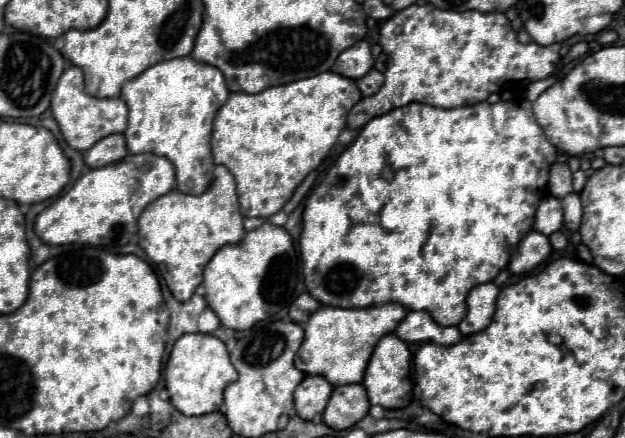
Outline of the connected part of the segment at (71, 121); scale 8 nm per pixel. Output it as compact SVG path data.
M70 66L68 70L64 70L62 78L58 80L50 110L60 126L60 132L66 144L80 152L88 150L90 146L94 146L94 142L98 142L104 136L124 132L128 122L128 108L120 98L94 98L84 92L82 70L78 70L76 66Z

